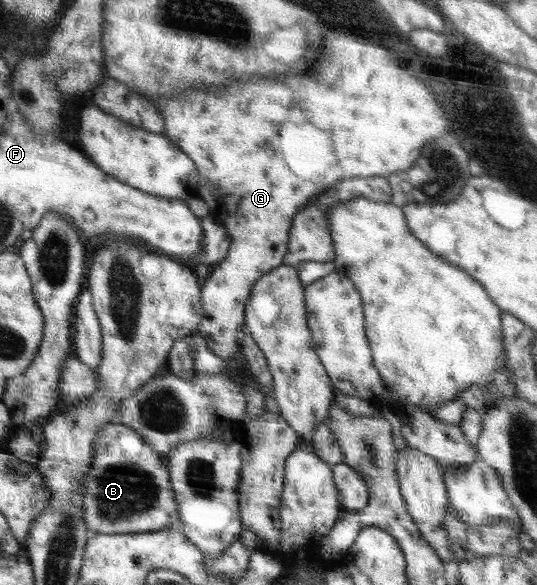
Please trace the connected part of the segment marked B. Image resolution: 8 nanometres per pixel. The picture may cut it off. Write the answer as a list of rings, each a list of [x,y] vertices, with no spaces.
[[[118,422],[98,431],[92,467],[84,489],[82,520],[91,535],[145,534],[181,526],[166,462],[142,436]]]

